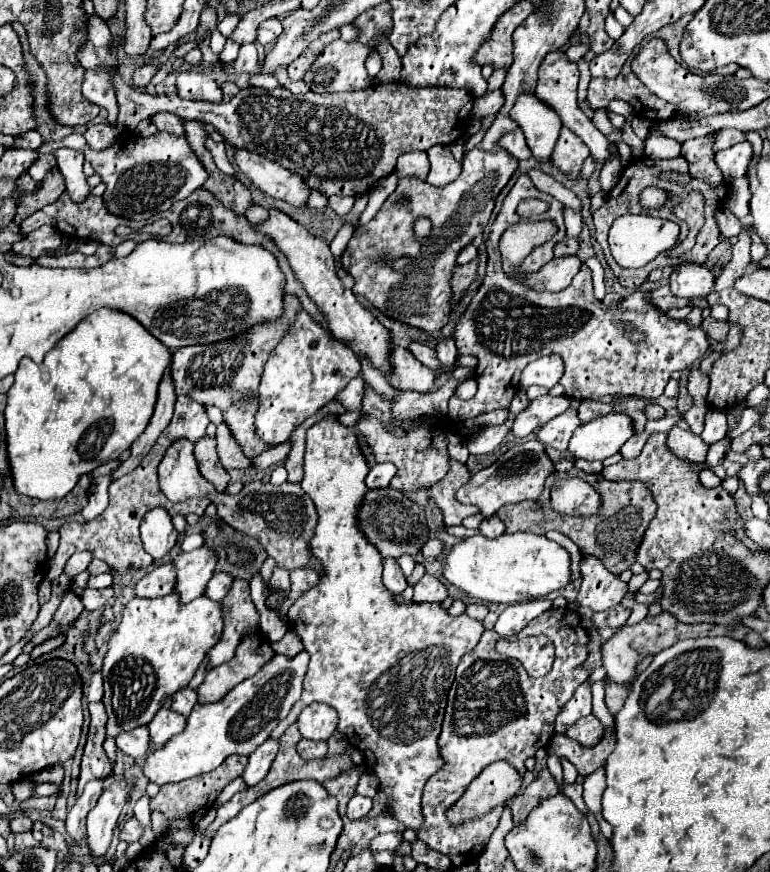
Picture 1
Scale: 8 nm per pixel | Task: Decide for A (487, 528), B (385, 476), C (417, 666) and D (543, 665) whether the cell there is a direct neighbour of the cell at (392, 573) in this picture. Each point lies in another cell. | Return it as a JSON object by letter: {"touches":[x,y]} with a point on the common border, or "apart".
{"A":"apart","B":"apart","C":{"touches":[383,582]},"D":"apart"}

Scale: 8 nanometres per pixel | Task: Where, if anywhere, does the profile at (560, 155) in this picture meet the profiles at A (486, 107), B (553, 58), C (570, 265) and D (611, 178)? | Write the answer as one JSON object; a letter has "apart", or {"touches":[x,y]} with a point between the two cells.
{"A":"apart","B":{"touches":[578,136]},"C":"apart","D":"apart"}

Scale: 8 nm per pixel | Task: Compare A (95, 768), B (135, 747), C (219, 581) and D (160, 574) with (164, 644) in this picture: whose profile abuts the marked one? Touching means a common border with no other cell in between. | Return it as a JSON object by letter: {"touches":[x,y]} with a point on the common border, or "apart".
{"A":{"touches":[107,717]},"B":{"touches":[132,729]},"C":{"touches":[211,598]},"D":{"touches":[152,597]}}

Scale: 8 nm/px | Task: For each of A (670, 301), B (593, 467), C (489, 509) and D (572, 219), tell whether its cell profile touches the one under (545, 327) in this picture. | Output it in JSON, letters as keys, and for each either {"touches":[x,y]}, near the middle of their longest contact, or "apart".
{"A":{"touches":[655,305]},"B":"apart","C":"apart","D":{"touches":[563,221]}}

